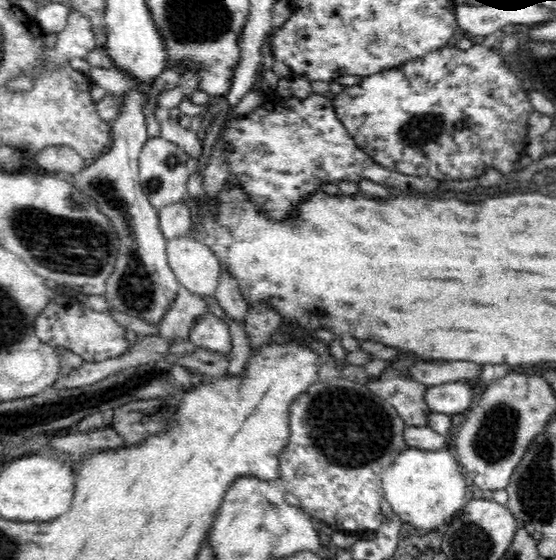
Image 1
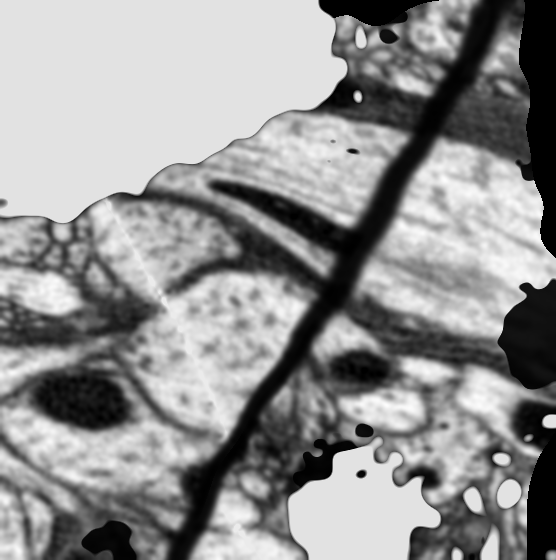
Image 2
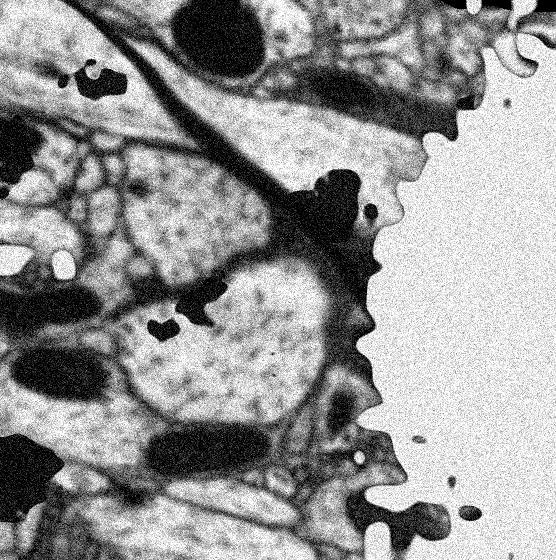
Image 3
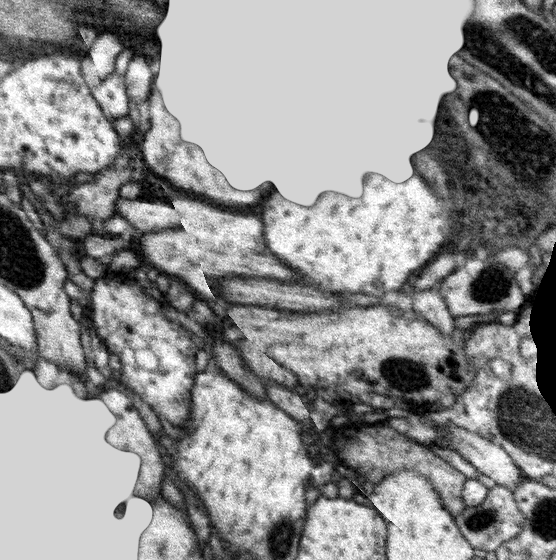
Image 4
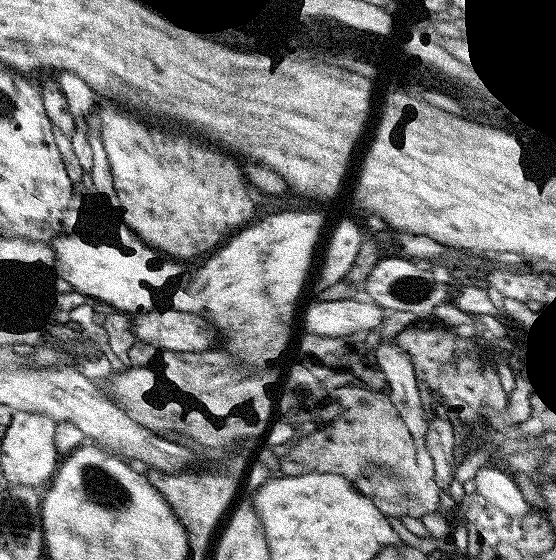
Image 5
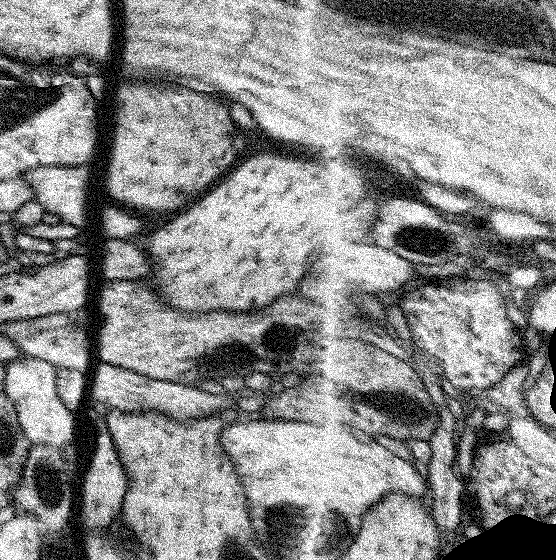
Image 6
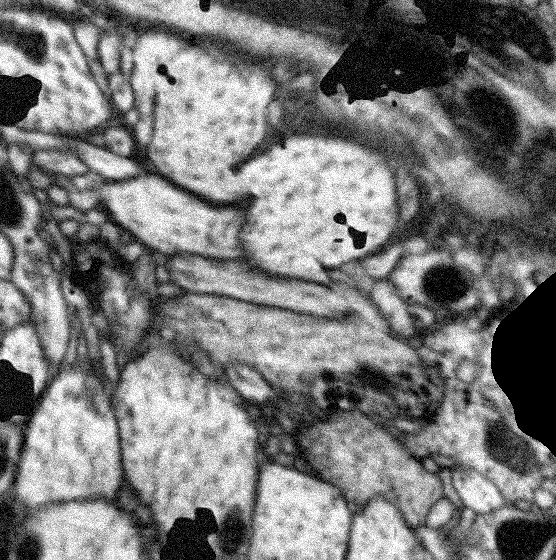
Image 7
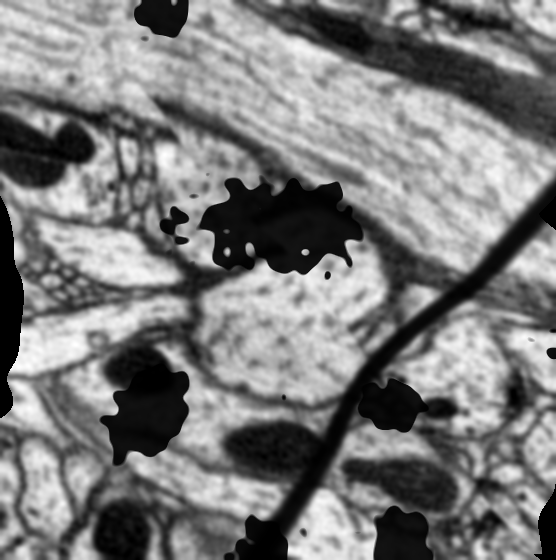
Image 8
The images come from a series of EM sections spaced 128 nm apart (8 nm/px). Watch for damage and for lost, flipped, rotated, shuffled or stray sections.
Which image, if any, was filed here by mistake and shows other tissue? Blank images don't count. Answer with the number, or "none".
1

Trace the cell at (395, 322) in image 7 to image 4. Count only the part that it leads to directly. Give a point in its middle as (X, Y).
(430, 303)

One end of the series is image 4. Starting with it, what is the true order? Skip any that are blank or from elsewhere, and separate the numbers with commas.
4, 7, 5, 6, 8, 2, 3

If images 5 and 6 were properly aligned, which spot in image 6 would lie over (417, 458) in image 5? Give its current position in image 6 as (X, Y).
(433, 408)

